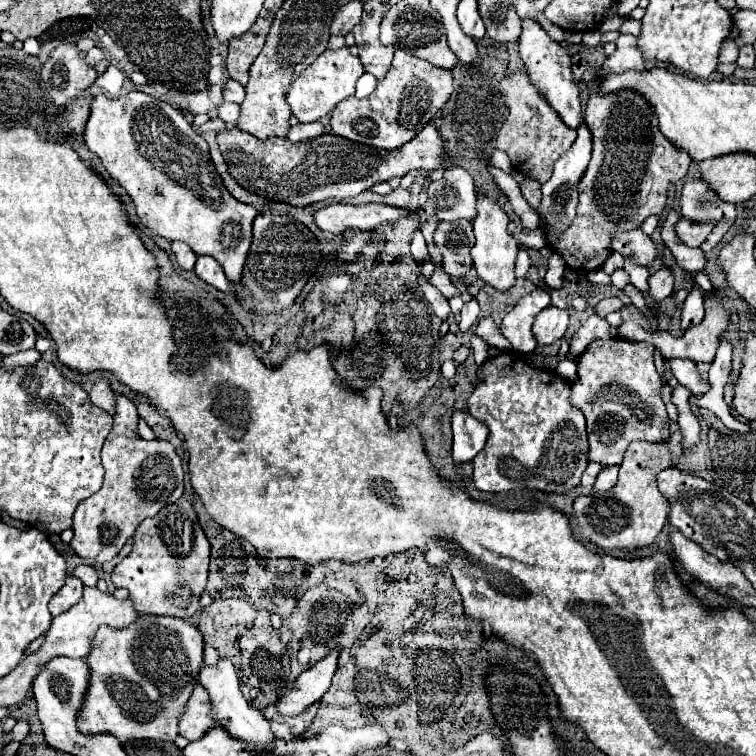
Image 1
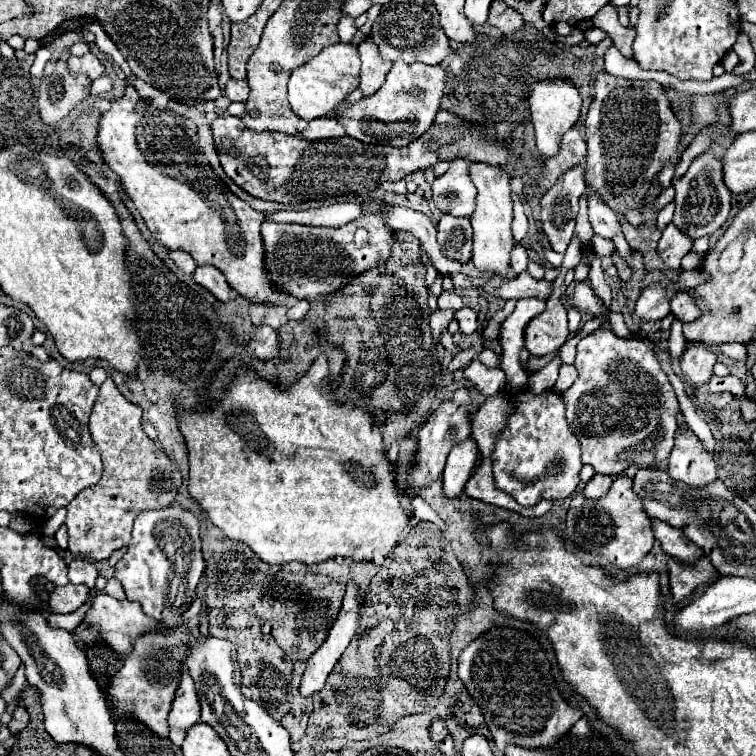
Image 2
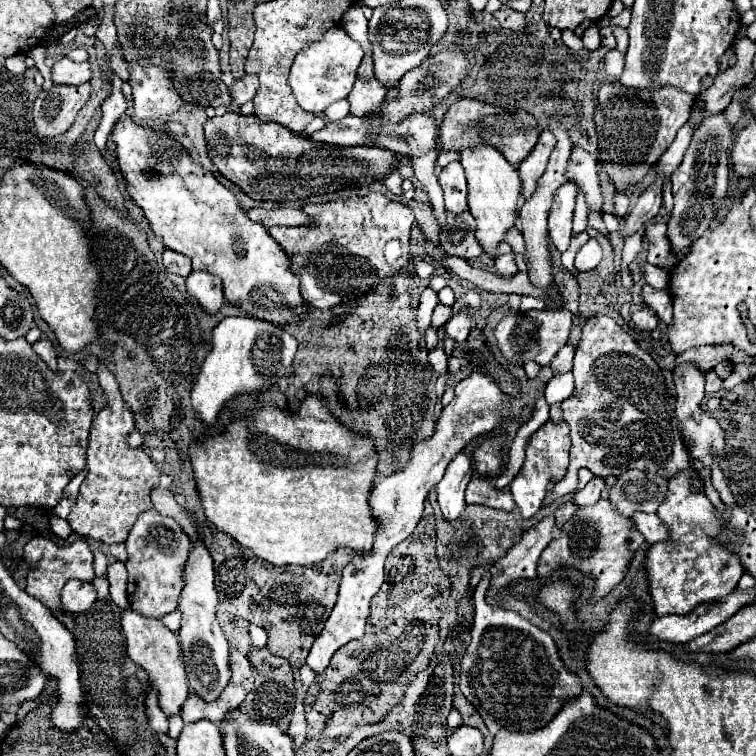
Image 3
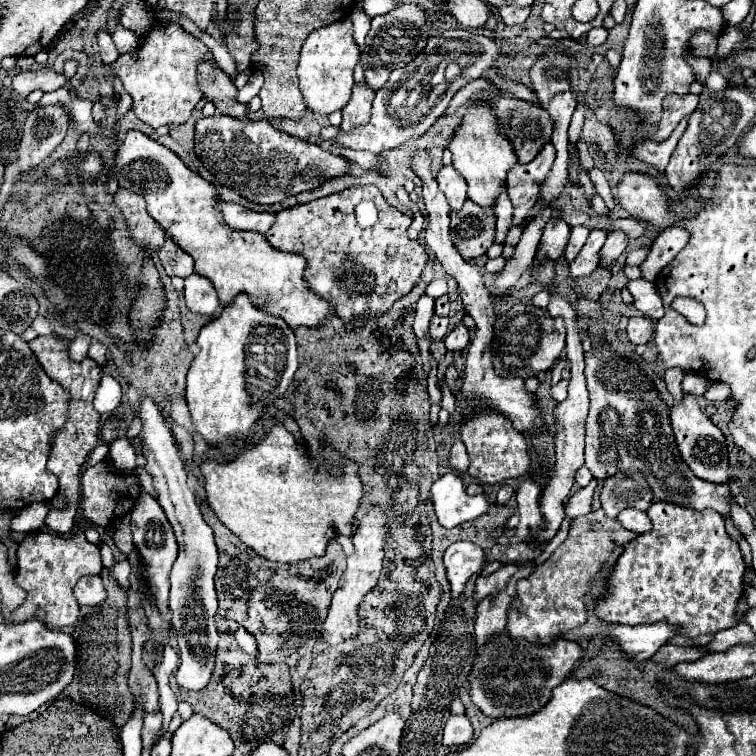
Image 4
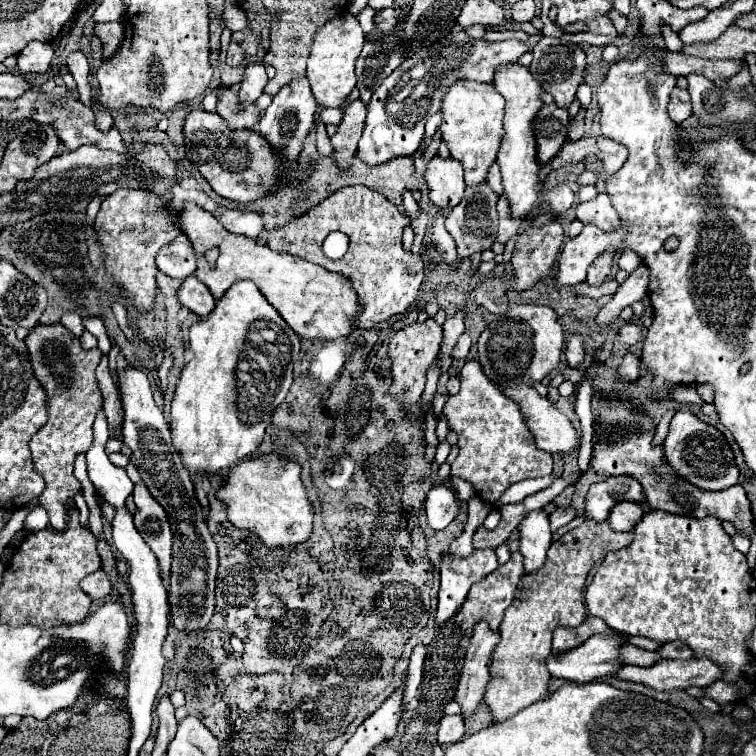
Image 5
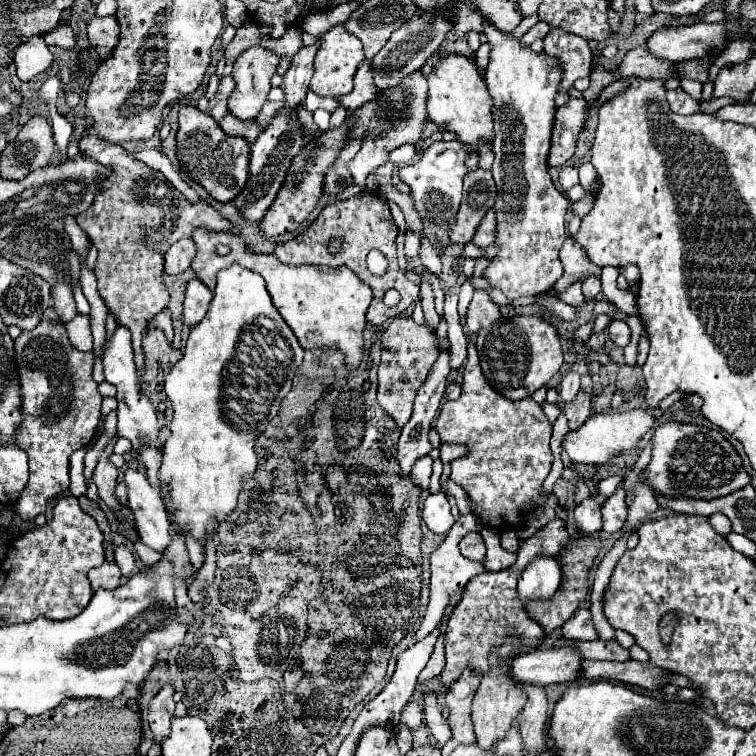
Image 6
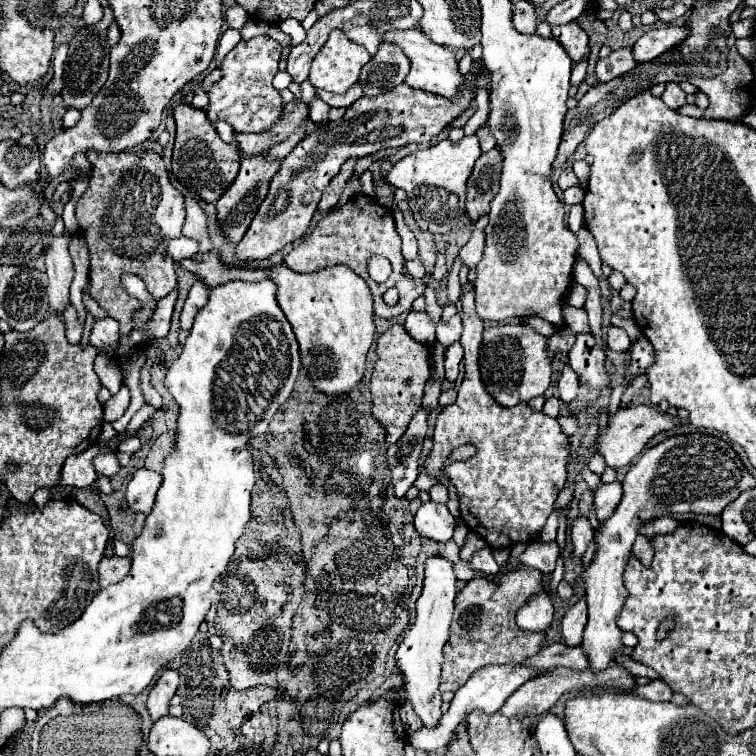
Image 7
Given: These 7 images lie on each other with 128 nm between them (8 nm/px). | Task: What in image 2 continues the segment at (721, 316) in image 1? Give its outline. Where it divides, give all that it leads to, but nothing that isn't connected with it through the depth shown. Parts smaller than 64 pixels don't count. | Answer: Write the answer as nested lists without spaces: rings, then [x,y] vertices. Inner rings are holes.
[[[704,344],[688,346],[680,360],[680,368],[684,372],[686,382],[692,384],[692,388],[704,386],[712,376],[712,368],[716,360],[718,360],[716,354],[710,348],[706,348]]]

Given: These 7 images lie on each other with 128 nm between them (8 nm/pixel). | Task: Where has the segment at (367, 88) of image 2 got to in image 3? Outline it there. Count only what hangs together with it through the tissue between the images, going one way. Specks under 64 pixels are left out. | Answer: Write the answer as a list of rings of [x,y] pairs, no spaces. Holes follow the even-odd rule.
[[[366,56],[358,68],[356,84],[348,96],[350,114],[364,118],[368,114],[372,114],[382,104],[384,98],[386,98],[386,88],[374,78],[372,58]]]

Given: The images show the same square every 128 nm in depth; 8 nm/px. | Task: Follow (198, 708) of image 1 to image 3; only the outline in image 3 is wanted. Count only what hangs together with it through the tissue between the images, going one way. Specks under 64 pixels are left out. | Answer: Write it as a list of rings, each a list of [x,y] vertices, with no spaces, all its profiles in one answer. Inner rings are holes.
[[[124,610],[122,628],[126,636],[126,652],[138,666],[142,666],[148,672],[150,684],[158,694],[160,708],[164,710],[166,716],[178,714],[182,702],[188,698],[188,682],[186,682],[178,638],[168,628],[164,628],[160,620],[144,618],[142,614],[132,612],[132,610]]]

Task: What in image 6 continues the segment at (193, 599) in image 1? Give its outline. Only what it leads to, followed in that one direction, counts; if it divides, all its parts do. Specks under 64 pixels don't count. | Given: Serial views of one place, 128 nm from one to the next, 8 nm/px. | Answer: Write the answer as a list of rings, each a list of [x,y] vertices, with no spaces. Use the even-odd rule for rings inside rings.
[[[128,468],[124,478],[128,486],[128,506],[136,516],[136,532],[140,540],[146,546],[162,552],[170,542],[170,530],[160,490],[152,486],[146,474],[140,470]]]

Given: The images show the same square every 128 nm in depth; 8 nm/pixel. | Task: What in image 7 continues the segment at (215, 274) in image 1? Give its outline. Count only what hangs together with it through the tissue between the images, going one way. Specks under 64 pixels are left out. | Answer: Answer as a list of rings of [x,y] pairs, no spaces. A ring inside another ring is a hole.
[[[196,282],[190,288],[190,294],[188,294],[188,298],[184,302],[184,308],[182,308],[182,316],[180,316],[182,330],[190,330],[192,328],[194,316],[206,304],[206,300],[208,300],[208,288],[202,282]]]

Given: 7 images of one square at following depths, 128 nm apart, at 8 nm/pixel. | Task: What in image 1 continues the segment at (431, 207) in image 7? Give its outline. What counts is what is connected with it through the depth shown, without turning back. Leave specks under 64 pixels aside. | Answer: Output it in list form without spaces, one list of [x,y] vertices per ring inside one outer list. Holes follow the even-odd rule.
[[[452,166],[444,170],[444,178],[430,182],[428,198],[440,220],[474,220],[476,188],[468,170]]]

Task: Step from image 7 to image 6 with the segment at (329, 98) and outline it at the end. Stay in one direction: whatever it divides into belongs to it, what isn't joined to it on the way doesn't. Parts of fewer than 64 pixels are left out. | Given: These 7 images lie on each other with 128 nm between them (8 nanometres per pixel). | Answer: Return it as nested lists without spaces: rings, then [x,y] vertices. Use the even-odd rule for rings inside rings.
[[[364,60],[364,64],[360,64],[358,72],[356,72],[356,84],[354,90],[346,96],[338,96],[338,104],[348,108],[348,110],[356,110],[362,104],[366,104],[368,100],[372,100],[376,96],[376,86],[372,82],[372,70],[370,70],[370,60]]]

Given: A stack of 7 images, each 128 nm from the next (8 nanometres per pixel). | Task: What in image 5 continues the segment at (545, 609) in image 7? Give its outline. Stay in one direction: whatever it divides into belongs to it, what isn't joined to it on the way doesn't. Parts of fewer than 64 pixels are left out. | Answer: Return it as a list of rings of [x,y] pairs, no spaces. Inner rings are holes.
[[[544,510],[530,512],[518,526],[520,530],[520,552],[524,556],[526,574],[538,572],[546,562],[546,550],[552,542],[548,526],[548,514]]]

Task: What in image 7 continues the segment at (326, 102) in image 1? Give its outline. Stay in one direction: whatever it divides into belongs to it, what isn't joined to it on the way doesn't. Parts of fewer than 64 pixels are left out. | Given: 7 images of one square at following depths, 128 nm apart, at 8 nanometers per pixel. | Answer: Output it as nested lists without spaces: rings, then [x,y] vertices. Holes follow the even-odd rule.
[[[332,30],[328,42],[316,54],[310,68],[310,82],[334,94],[346,92],[358,82],[360,68],[370,60],[364,46],[346,38],[342,30]]]

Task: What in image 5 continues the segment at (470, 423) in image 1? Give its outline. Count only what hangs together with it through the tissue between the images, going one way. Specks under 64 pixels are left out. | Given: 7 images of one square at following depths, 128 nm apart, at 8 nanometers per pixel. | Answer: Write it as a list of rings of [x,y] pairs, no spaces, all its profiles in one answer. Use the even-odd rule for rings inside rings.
[[[434,486],[426,496],[426,520],[434,530],[444,530],[458,514],[458,500],[448,486]]]

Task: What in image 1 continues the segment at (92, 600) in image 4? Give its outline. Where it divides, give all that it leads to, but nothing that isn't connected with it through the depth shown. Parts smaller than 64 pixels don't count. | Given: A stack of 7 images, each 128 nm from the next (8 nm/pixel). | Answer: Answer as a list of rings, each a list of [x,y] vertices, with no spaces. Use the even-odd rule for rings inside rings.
[[[68,576],[66,584],[50,600],[50,614],[58,616],[58,614],[70,610],[74,604],[78,604],[82,598],[82,588],[84,588],[84,584],[76,576]]]

